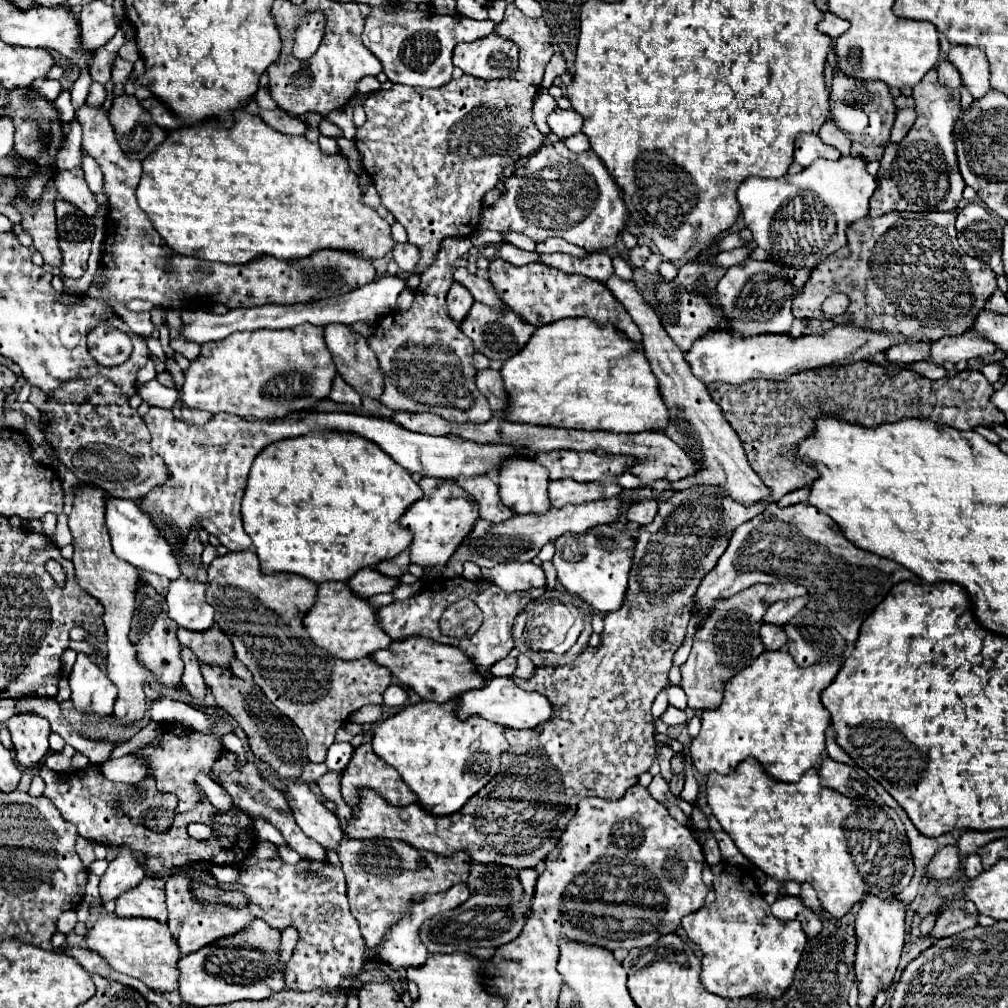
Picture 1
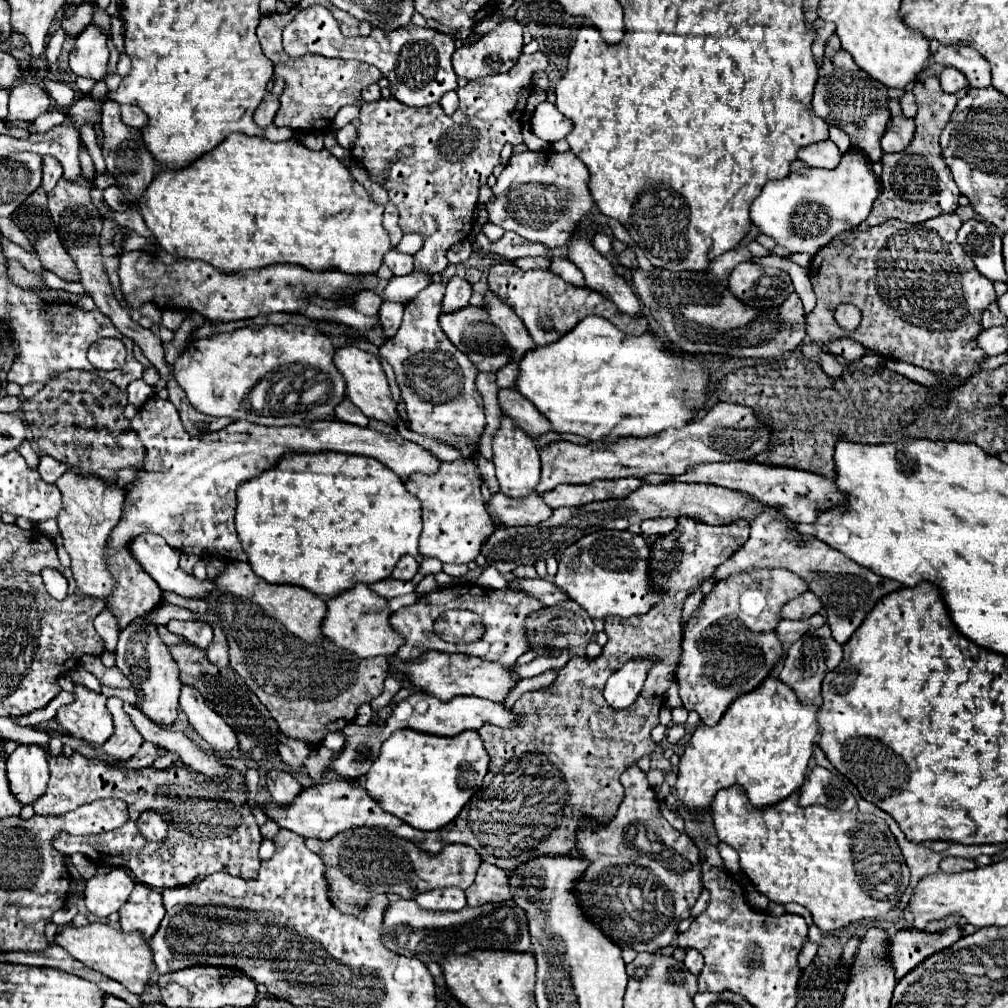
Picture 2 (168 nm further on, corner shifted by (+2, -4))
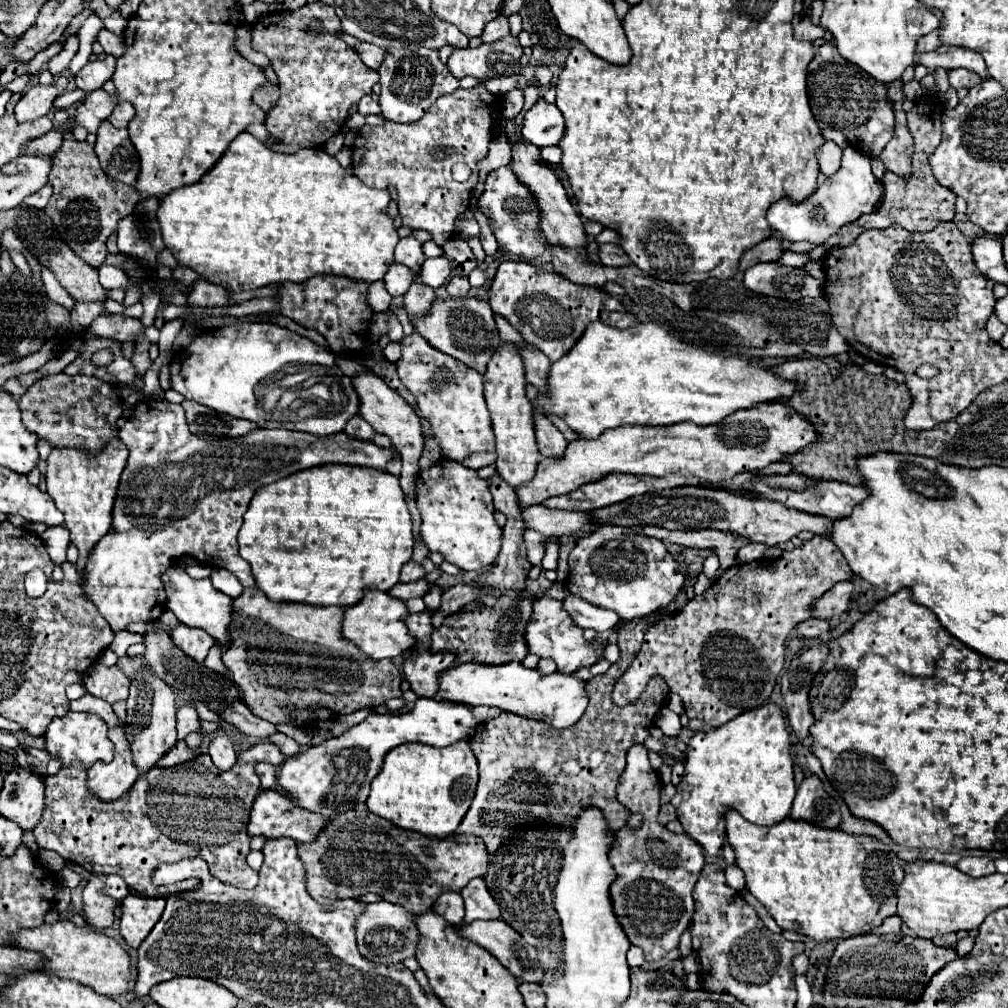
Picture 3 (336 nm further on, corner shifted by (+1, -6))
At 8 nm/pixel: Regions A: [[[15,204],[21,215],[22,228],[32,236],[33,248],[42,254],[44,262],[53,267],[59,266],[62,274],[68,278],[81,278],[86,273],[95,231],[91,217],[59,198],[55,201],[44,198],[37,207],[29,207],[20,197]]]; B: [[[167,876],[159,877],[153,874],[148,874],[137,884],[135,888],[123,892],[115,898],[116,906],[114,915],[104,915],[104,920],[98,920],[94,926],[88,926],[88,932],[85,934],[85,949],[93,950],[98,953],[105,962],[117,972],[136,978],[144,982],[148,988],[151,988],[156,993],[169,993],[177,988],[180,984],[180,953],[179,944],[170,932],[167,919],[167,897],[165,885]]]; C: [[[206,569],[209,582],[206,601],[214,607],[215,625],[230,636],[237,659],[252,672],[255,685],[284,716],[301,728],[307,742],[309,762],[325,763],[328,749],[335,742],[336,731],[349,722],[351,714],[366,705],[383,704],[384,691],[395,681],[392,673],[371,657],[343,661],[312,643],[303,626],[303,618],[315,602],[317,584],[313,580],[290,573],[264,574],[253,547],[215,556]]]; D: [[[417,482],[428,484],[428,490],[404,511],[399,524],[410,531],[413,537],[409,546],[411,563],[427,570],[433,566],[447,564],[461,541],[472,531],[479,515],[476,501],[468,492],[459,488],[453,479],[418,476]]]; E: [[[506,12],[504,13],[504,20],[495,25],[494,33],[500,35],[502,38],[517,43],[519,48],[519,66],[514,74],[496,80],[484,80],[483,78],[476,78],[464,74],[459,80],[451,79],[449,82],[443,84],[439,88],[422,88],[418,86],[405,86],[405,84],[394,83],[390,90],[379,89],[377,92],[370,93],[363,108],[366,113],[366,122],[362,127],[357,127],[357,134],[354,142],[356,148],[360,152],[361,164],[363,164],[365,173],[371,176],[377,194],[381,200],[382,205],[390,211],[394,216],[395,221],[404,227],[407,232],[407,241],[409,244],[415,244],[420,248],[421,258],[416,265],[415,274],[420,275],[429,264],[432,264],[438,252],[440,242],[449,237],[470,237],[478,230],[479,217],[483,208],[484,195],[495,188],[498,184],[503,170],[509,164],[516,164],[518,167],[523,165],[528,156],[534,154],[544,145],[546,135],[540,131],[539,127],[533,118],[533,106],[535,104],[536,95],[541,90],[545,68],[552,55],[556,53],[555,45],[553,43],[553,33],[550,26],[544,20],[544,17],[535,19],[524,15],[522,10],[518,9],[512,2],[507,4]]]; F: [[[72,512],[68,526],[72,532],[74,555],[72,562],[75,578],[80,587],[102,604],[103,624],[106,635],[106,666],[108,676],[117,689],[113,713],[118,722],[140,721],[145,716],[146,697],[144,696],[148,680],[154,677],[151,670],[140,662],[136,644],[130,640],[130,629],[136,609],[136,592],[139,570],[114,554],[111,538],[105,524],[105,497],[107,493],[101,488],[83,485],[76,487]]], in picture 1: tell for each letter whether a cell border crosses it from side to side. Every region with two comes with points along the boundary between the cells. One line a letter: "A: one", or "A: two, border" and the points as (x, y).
A: two, border (55, 201), (54, 214), (61, 256), (60, 266)
B: two, border (112, 915), (120, 917), (151, 917), (166, 923)
C: one
D: one
E: one
F: one

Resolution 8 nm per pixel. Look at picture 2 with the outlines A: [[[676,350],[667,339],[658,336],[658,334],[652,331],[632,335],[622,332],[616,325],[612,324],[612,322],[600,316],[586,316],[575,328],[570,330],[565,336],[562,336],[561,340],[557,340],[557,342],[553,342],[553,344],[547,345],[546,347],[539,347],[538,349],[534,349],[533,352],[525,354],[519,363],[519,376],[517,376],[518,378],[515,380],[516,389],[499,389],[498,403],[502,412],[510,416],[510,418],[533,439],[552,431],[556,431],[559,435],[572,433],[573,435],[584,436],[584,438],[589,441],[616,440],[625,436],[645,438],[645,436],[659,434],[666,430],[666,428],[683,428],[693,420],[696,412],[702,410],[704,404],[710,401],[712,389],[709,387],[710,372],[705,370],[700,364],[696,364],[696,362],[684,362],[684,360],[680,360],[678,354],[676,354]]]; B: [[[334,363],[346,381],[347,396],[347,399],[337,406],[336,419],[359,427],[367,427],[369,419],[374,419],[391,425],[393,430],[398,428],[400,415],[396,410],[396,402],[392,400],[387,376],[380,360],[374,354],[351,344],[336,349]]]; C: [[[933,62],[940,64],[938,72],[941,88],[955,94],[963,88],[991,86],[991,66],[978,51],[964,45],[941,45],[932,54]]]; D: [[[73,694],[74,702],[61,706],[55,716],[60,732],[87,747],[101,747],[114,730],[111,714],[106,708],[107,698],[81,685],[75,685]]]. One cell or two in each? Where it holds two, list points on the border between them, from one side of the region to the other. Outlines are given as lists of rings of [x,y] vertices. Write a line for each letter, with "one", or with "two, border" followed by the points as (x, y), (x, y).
A: two, border (516, 389), (545, 417), (553, 430)
B: two, border (347, 398), (358, 409), (369, 418)
C: two, border (940, 68), (943, 66), (956, 67), (965, 76), (969, 87)
D: one

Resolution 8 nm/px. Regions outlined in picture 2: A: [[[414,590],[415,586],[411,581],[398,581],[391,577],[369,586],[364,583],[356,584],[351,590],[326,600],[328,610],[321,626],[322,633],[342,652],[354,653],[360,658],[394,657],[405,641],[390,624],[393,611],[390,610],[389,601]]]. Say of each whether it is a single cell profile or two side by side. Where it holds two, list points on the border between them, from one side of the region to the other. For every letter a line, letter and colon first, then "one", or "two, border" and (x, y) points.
A: two, border (369, 586), (379, 594), (389, 600)

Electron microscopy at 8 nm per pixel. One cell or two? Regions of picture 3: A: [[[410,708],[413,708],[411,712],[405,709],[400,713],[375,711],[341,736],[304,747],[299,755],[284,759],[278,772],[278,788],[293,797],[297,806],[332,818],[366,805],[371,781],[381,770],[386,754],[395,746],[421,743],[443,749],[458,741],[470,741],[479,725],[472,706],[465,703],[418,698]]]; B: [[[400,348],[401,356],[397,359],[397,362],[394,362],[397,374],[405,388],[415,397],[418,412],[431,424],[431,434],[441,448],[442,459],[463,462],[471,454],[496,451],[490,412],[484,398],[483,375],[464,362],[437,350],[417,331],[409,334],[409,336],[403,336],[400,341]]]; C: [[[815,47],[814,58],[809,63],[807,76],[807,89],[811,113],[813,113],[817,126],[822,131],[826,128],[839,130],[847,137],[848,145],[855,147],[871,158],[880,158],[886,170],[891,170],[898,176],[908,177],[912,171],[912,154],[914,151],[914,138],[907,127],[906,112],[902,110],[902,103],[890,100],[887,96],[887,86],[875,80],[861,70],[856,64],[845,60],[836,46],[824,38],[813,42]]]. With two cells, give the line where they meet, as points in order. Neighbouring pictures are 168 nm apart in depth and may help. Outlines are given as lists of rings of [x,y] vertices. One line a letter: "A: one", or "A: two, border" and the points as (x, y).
A: one
B: one
C: two, border (890, 100), (894, 118), (893, 131), (878, 157)

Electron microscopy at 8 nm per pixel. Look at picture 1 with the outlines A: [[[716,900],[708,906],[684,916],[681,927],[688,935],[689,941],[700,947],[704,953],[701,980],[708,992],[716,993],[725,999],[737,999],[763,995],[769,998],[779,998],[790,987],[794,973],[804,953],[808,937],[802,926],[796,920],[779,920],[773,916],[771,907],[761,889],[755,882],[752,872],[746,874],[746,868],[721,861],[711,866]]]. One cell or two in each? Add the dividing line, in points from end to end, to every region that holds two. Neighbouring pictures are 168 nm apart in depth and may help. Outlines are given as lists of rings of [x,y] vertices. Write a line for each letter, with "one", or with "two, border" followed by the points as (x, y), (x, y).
A: one

